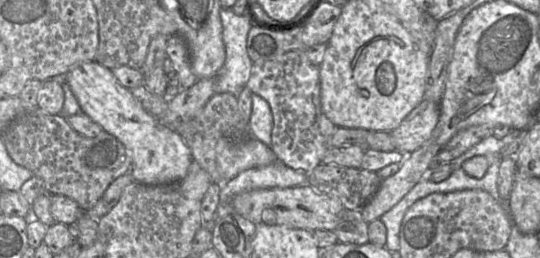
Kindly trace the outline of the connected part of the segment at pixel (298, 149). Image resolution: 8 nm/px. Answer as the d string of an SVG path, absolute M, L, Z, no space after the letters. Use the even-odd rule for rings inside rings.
M292 50L272 60L254 62L246 87L251 93L265 99L270 106L273 116L270 148L277 159L296 171L311 172L331 148L330 139L338 128L321 110L319 66L310 63L305 50Z

